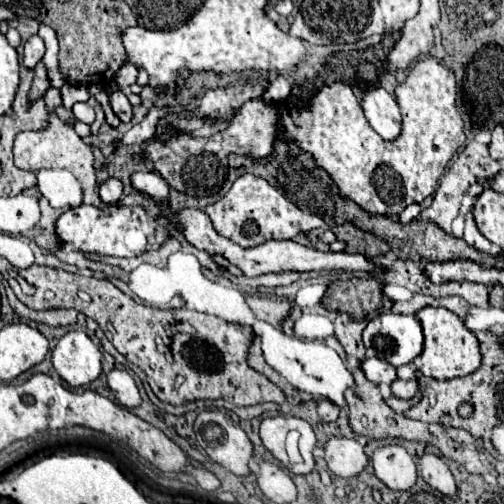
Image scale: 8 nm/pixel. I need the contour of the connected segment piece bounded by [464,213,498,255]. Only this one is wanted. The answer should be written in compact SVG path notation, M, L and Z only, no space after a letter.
M472 213L466 215L464 241L466 241L470 247L474 247L474 249L478 249L478 251L482 251L482 253L488 253L488 255L496 255L496 253L498 253L498 247L492 245L492 243L478 231L478 227L476 227L476 223L474 223L474 219L472 219Z

